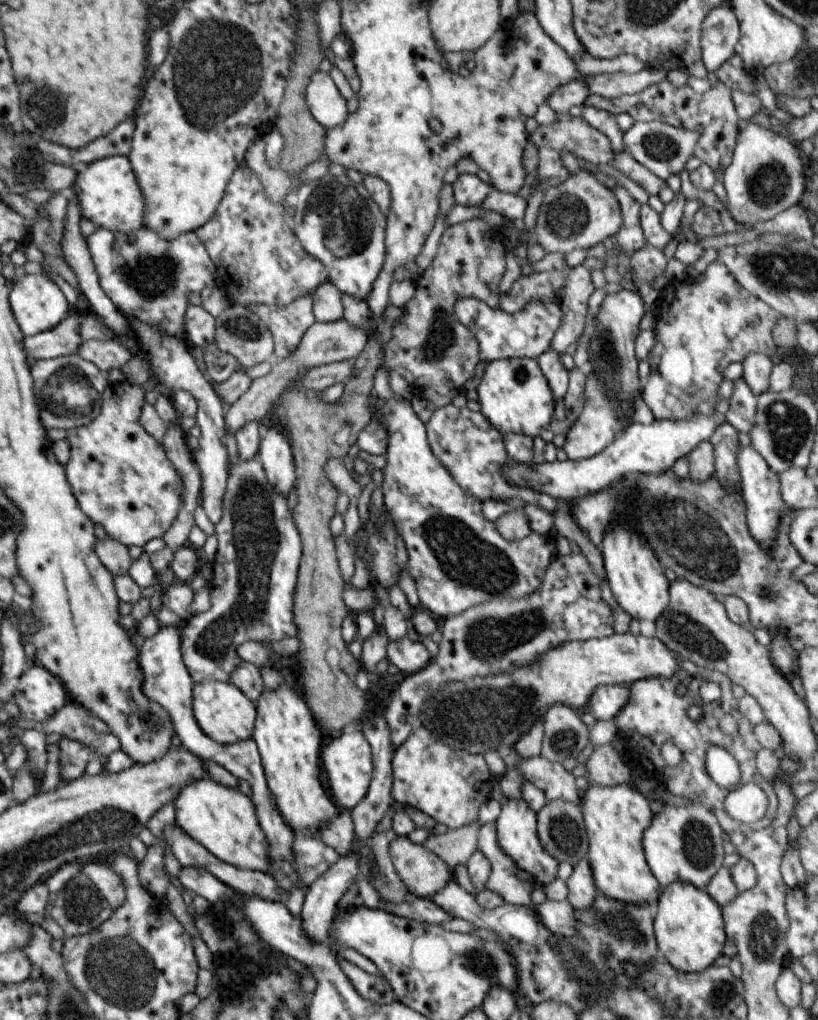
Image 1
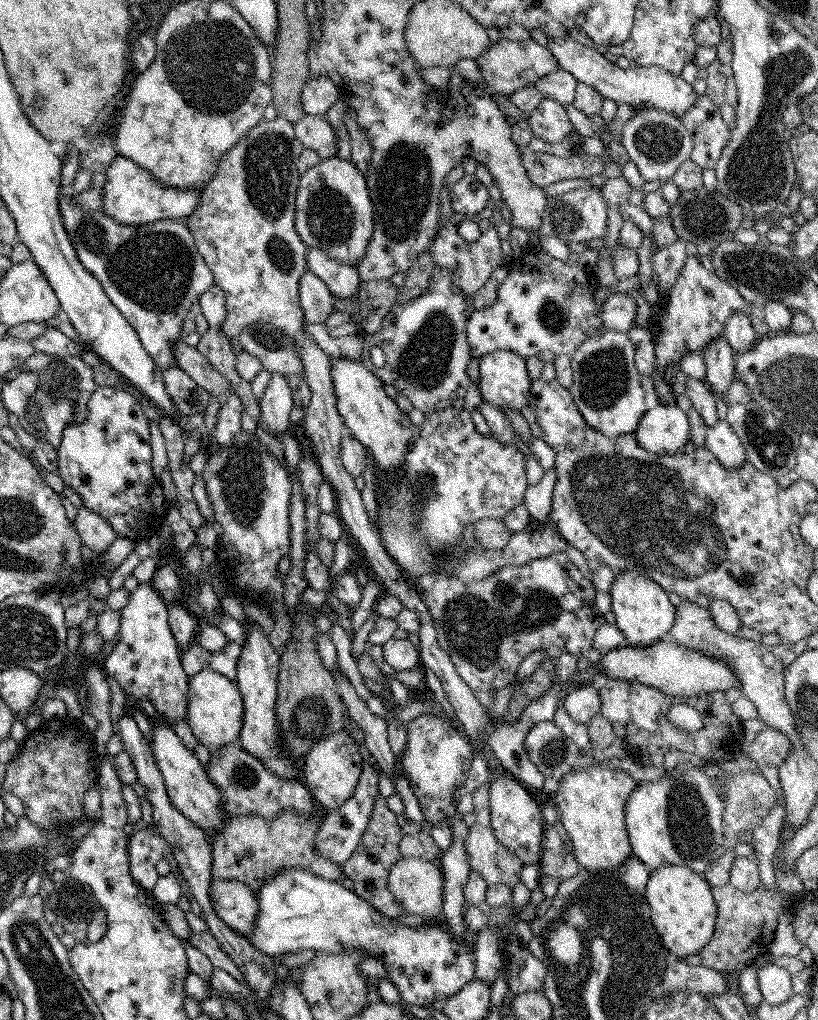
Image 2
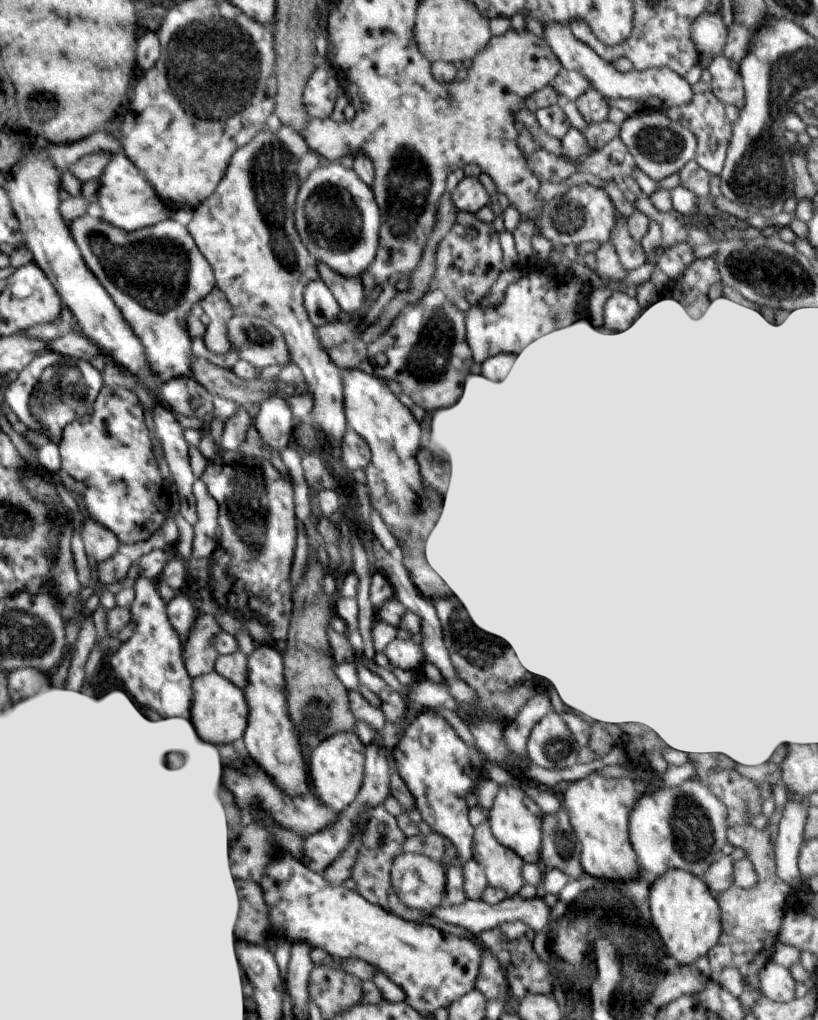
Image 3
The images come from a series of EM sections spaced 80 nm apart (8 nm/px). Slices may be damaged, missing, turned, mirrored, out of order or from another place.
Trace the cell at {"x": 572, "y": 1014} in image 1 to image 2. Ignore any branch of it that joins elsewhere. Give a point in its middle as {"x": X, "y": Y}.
{"x": 535, "y": 1011}

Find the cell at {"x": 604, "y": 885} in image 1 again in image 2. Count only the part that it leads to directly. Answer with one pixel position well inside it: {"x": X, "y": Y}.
{"x": 592, "y": 801}

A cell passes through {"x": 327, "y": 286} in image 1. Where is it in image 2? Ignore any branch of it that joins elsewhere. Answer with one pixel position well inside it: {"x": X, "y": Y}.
{"x": 316, "y": 299}

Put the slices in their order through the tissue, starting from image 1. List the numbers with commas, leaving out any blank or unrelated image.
1, 3, 2

